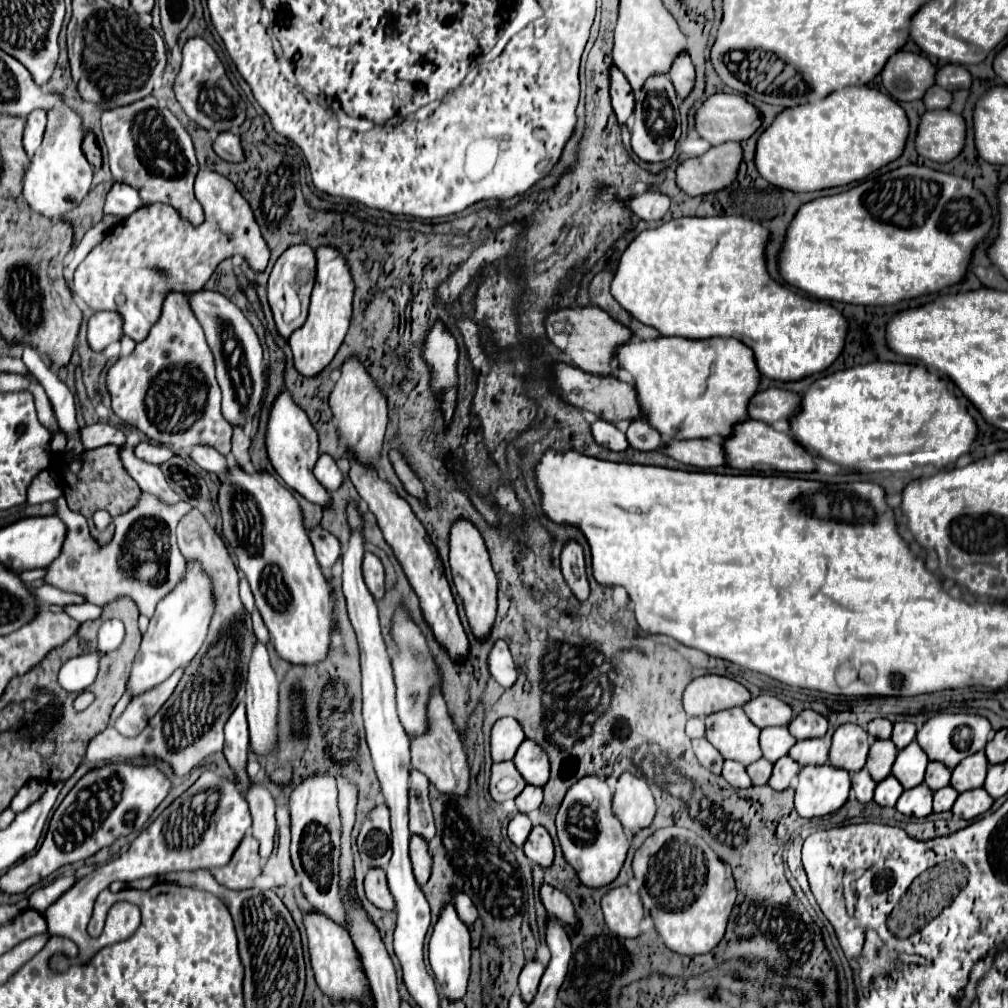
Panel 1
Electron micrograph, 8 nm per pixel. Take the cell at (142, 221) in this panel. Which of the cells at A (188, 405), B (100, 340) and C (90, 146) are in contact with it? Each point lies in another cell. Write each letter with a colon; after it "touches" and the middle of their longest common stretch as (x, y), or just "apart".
A: touches (160, 312)
B: touches (116, 312)
C: apart

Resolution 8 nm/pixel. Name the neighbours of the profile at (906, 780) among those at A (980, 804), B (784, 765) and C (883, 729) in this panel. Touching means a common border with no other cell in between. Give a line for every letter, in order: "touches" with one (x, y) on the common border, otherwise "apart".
A: apart
B: apart
C: apart

